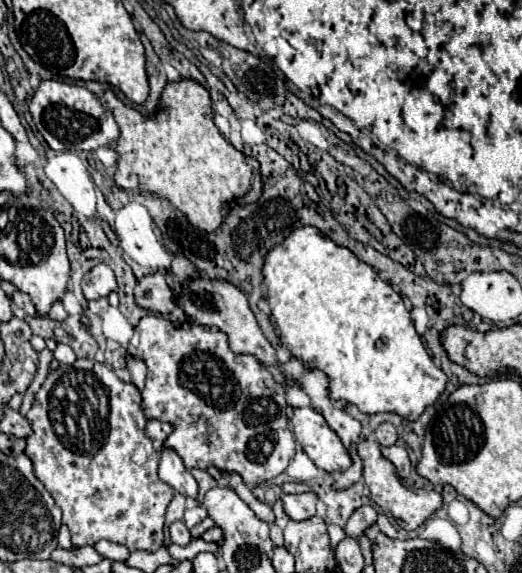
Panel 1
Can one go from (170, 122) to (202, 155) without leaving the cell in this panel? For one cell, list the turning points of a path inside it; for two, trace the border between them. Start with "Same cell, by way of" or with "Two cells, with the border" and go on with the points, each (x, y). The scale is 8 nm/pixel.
Same cell, by way of (183, 139)

